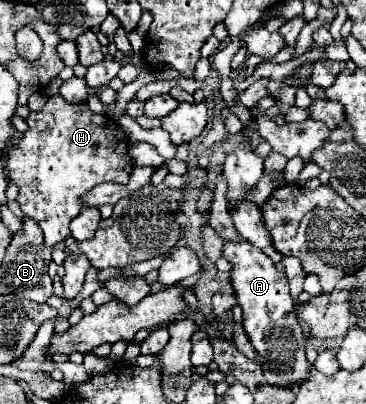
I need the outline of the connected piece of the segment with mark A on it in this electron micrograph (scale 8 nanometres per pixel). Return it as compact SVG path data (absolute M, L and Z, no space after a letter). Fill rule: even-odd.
M225 242L223 256L233 264L231 270L231 286L235 288L237 302L243 308L243 328L249 336L255 352L259 354L259 364L265 370L283 374L287 382L281 382L281 388L295 388L295 384L301 384L307 380L309 372L313 370L313 364L305 356L305 342L303 328L297 320L295 304L289 294L287 278L277 272L273 260L263 254L263 250L251 246L249 242Z

